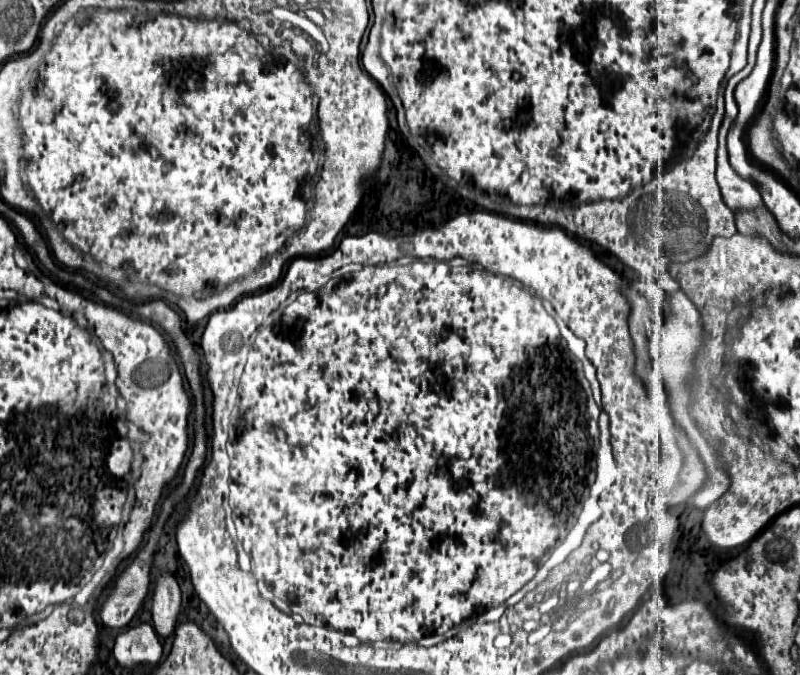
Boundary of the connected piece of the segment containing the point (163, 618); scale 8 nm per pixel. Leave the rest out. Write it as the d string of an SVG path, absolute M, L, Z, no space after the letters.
M159 575L153 591L153 627L161 637L169 637L175 631L181 611L181 591L173 575Z

